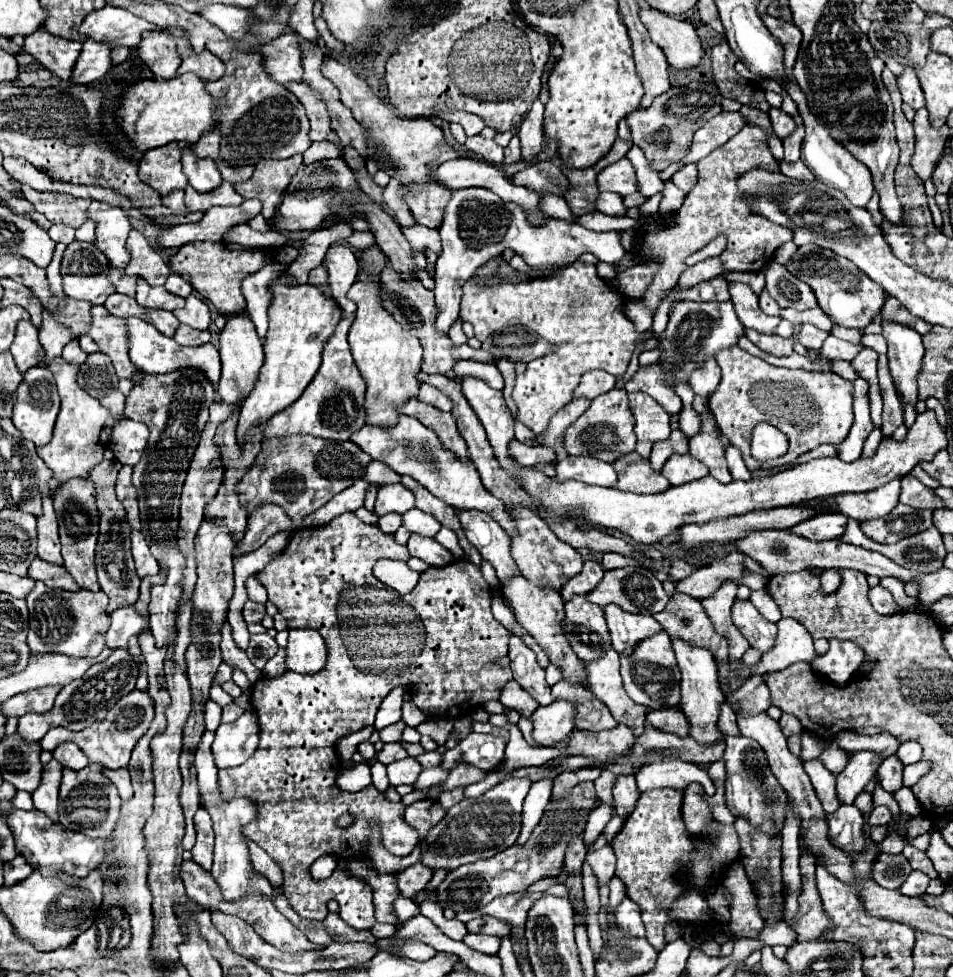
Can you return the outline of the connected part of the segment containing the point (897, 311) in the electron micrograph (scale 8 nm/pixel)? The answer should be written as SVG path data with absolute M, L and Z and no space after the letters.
M890 296L890 298L886 300L886 304L884 304L884 308L882 308L882 318L884 318L884 320L898 322L898 324L904 324L904 326L908 326L908 328L914 328L914 330L920 332L920 334L928 334L930 328L932 328L932 324L928 324L928 322L924 322L924 320L912 316L894 296Z

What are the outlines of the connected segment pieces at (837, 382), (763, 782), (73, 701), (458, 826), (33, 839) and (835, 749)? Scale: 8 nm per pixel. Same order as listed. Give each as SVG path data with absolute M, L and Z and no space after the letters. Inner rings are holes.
M728 348L724 352L716 352L716 362L722 370L722 380L718 388L708 396L708 408L714 414L714 420L718 424L718 430L728 436L730 444L738 446L744 454L744 462L748 470L758 468L776 468L784 464L792 464L800 454L814 450L820 444L834 444L838 446L850 432L850 426L854 422L852 412L852 390L854 384L840 378L834 372L810 372L810 370L788 370L770 366L762 358L756 358L742 348ZM776 396L796 396L796 400L808 400L812 404L812 412L804 412L804 416L796 420L788 420L788 416L776 416L772 412L772 404L776 404ZM768 422L774 424L778 430L782 430L788 440L790 448L784 456L768 462L758 462L750 454L750 434L756 424Z
M726 736L726 752L722 760L726 764L726 806L732 816L744 816L746 820L752 820L756 828L768 832L768 836L778 836L784 826L788 800L784 788L780 788L776 776L772 776L772 770L768 768L768 760L760 744L744 736Z
M114 650L112 656L104 664L94 664L92 668L88 668L88 672L82 678L64 686L58 692L54 708L50 712L46 712L46 714L24 714L20 718L20 724L18 724L18 734L26 742L38 742L46 734L44 728L50 730L50 728L56 728L56 726L64 726L68 730L80 732L86 726L90 726L92 722L104 720L108 710L116 704L116 700L134 690L136 678L138 678L138 666L136 666L136 662L132 662L132 656L128 654L128 650Z
M508 778L478 798L466 798L452 806L444 820L428 832L428 850L422 852L422 864L432 870L458 868L472 860L486 860L504 848L510 848L520 834L522 804L532 782L528 778Z
M14 810L8 814L8 826L12 828L14 840L16 840L16 850L28 860L28 864L38 870L42 876L54 876L60 872L72 874L72 876L88 876L88 872L96 870L102 860L104 860L104 846L108 840L92 840L80 832L66 830L58 822L52 822L44 812L38 810Z
M830 742L828 748L822 752L820 760L824 760L824 766L828 770L840 774L840 770L844 770L844 764L848 762L848 756L846 756L846 752L836 742Z

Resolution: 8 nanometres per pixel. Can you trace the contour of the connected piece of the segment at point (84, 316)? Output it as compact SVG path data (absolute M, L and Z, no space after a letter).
M86 300L64 302L60 304L60 312L56 312L56 318L66 328L72 328L72 338L80 338L88 332L88 324L92 324L90 308L92 304L88 304Z

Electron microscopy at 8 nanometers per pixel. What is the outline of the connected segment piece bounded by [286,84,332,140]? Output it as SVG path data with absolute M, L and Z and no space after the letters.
M286 84L288 90L304 104L306 116L310 120L310 140L328 140L332 136L330 118L324 102L320 100L318 92L308 88L306 84Z

